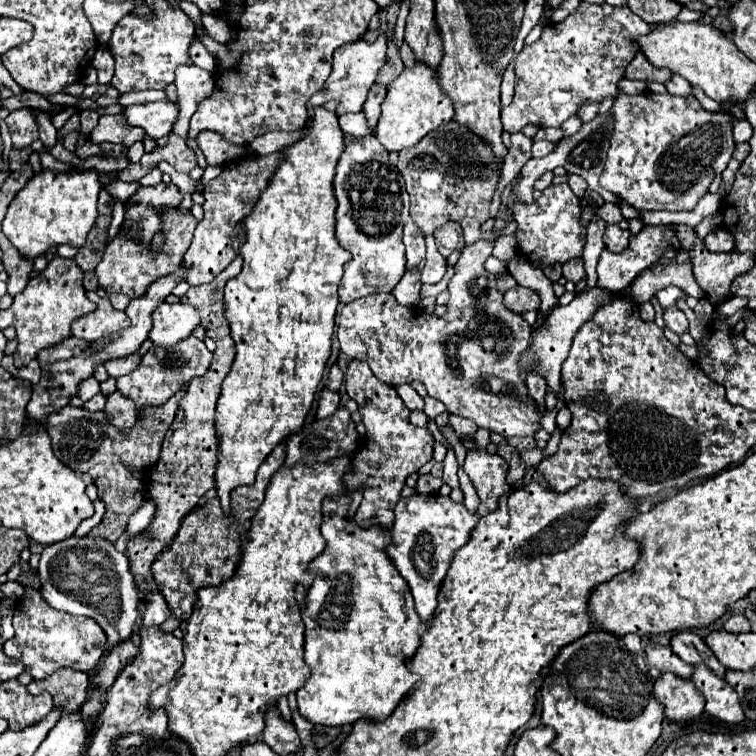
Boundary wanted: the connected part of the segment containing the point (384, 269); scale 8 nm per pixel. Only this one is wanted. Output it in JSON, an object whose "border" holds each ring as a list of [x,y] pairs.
{"border":[[[374,135],[358,137],[356,141],[348,143],[344,149],[336,177],[334,177],[334,193],[338,197],[338,209],[336,209],[336,237],[352,253],[352,261],[344,265],[344,277],[340,281],[340,303],[348,305],[360,297],[374,295],[374,293],[392,293],[392,289],[398,285],[398,281],[406,273],[406,253],[402,243],[402,227],[410,219],[410,197],[402,185],[402,175],[396,167],[390,165],[386,149],[378,143]]]}

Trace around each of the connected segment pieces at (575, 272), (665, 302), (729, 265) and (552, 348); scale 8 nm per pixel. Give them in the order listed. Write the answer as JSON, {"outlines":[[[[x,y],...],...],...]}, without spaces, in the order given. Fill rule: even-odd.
{"outlines":[[[[574,257],[570,261],[566,261],[562,265],[562,271],[564,271],[564,277],[572,283],[578,283],[582,279],[586,279],[586,271],[584,271],[584,259],[582,257]]],[[[666,287],[666,289],[662,289],[662,291],[656,293],[656,299],[658,299],[658,303],[662,305],[662,309],[676,307],[676,301],[678,301],[680,297],[688,297],[688,295],[686,295],[682,289],[678,289],[678,287]]],[[[678,225],[678,239],[682,243],[682,249],[688,249],[692,255],[692,269],[694,269],[694,277],[698,281],[698,285],[708,293],[708,297],[712,301],[716,301],[716,297],[720,293],[728,293],[730,283],[734,281],[734,277],[738,273],[746,273],[746,269],[750,269],[750,265],[754,265],[754,255],[752,253],[738,253],[738,251],[730,251],[730,253],[710,253],[704,245],[702,239],[696,237],[694,229],[688,225]]],[[[594,287],[594,289],[588,289],[588,291],[580,293],[580,295],[576,295],[572,303],[568,303],[568,305],[564,305],[564,307],[556,307],[556,309],[552,311],[552,315],[546,319],[546,323],[542,325],[542,329],[534,329],[534,331],[532,331],[530,345],[528,345],[528,349],[520,355],[520,371],[522,371],[522,375],[526,377],[528,373],[538,371],[538,375],[542,375],[542,377],[546,379],[548,387],[550,387],[550,389],[554,391],[554,395],[558,397],[558,395],[560,395],[560,365],[562,365],[562,361],[566,359],[566,355],[568,355],[568,351],[570,351],[570,347],[572,347],[572,339],[574,339],[576,331],[578,331],[584,323],[590,321],[592,313],[594,313],[598,307],[606,305],[608,301],[610,301],[610,293],[604,291],[602,287]]]]}

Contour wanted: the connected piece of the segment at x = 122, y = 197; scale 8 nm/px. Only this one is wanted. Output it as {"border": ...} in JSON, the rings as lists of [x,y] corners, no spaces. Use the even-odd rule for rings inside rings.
{"border":[[[116,180],[115,182],[109,184],[106,188],[110,194],[115,194],[118,200],[125,204],[129,198],[129,194],[134,194],[139,186],[139,182],[127,183],[121,180]]]}

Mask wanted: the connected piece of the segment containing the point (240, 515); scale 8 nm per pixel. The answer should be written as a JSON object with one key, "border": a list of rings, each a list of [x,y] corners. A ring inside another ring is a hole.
{"border":[[[282,441],[270,453],[270,457],[260,465],[254,485],[236,487],[232,491],[232,495],[230,495],[232,509],[228,515],[224,515],[218,497],[212,497],[206,503],[198,505],[192,513],[188,513],[182,519],[182,525],[180,525],[176,537],[172,539],[170,547],[166,551],[162,551],[158,555],[158,559],[152,563],[154,581],[160,589],[160,593],[164,595],[172,613],[176,609],[180,609],[182,617],[184,617],[188,611],[186,609],[188,605],[184,605],[184,603],[194,601],[194,591],[198,587],[220,585],[220,581],[224,581],[226,577],[230,577],[234,573],[236,563],[240,559],[240,537],[242,537],[242,533],[248,531],[250,519],[264,499],[264,489],[266,489],[268,481],[272,479],[272,475],[284,465],[284,459],[286,459],[286,441]]]}

